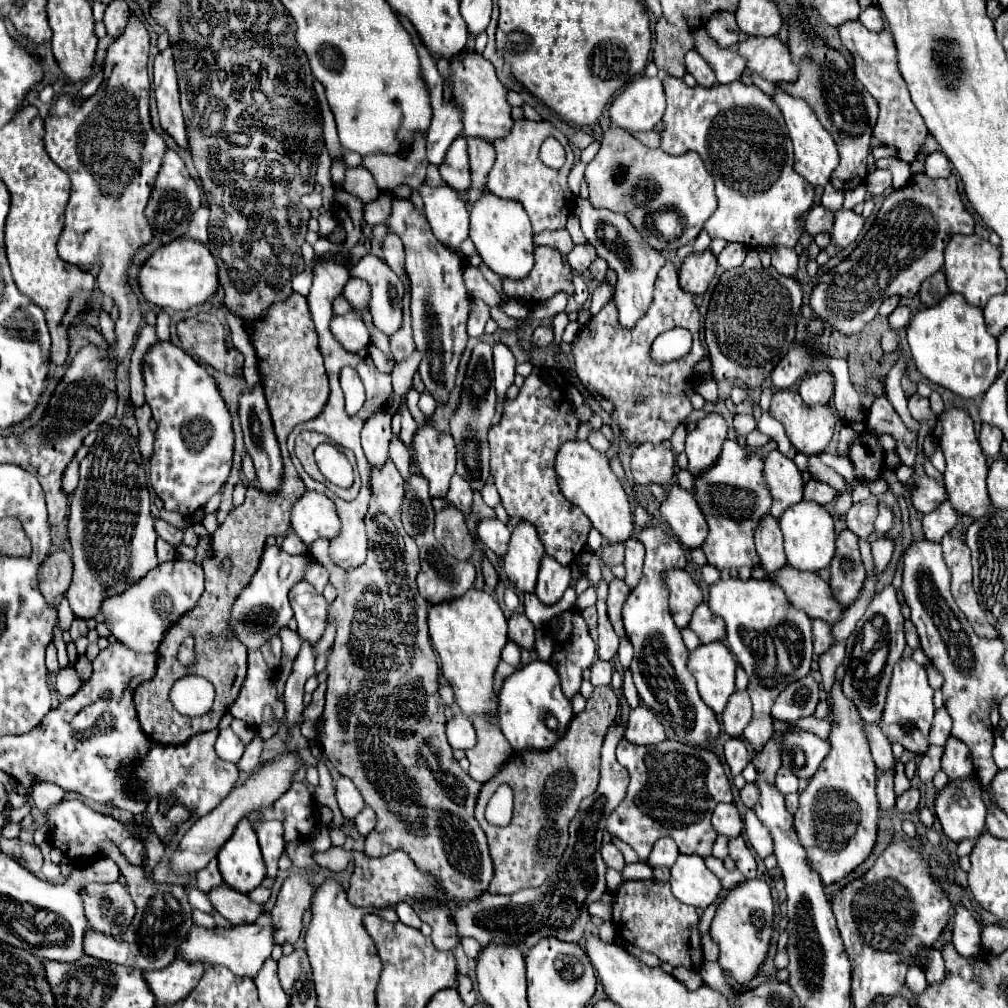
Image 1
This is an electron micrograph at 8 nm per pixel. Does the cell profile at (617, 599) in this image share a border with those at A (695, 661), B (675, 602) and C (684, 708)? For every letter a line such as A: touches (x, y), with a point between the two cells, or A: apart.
A: apart
B: apart
C: touches (621, 613)

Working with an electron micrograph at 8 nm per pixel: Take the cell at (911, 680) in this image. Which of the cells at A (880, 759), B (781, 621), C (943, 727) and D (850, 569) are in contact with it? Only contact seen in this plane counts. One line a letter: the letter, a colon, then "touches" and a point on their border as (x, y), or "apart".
A: touches (883, 733)
B: apart
C: touches (930, 728)
D: apart

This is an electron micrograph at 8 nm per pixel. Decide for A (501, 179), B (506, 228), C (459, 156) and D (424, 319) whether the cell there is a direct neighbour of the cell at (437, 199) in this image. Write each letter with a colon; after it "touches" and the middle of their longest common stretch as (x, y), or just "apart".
A: apart
B: touches (469, 222)
C: touches (454, 189)
D: touches (435, 237)

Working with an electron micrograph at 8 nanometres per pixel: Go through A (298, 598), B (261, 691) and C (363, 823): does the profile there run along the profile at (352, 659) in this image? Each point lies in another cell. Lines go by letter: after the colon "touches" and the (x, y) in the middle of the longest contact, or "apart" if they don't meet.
A: touches (327, 614)
B: apart
C: touches (376, 817)

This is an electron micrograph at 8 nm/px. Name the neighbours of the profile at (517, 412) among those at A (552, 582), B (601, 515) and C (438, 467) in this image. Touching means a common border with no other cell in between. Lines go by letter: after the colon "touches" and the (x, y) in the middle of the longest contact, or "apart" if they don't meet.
A: touches (556, 559)
B: touches (560, 488)
C: apart

